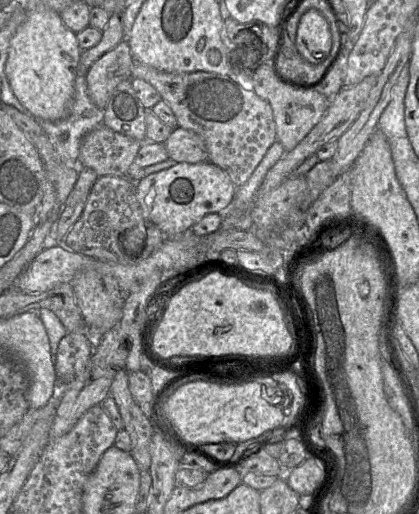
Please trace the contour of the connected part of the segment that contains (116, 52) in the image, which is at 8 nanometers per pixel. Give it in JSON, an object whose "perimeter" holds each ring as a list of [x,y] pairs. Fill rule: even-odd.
{"perimeter":[[[123,40],[112,50],[105,53],[86,71],[88,95],[95,106],[104,110],[115,87],[124,80],[132,79],[133,60],[129,44],[126,40]]]}

